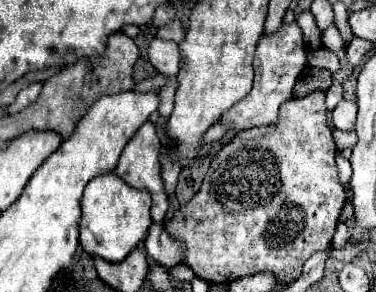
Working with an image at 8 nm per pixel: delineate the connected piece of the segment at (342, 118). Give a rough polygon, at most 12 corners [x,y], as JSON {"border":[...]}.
{"border":[[341,101],[333,109],[333,125],[355,129],[357,103]]}

